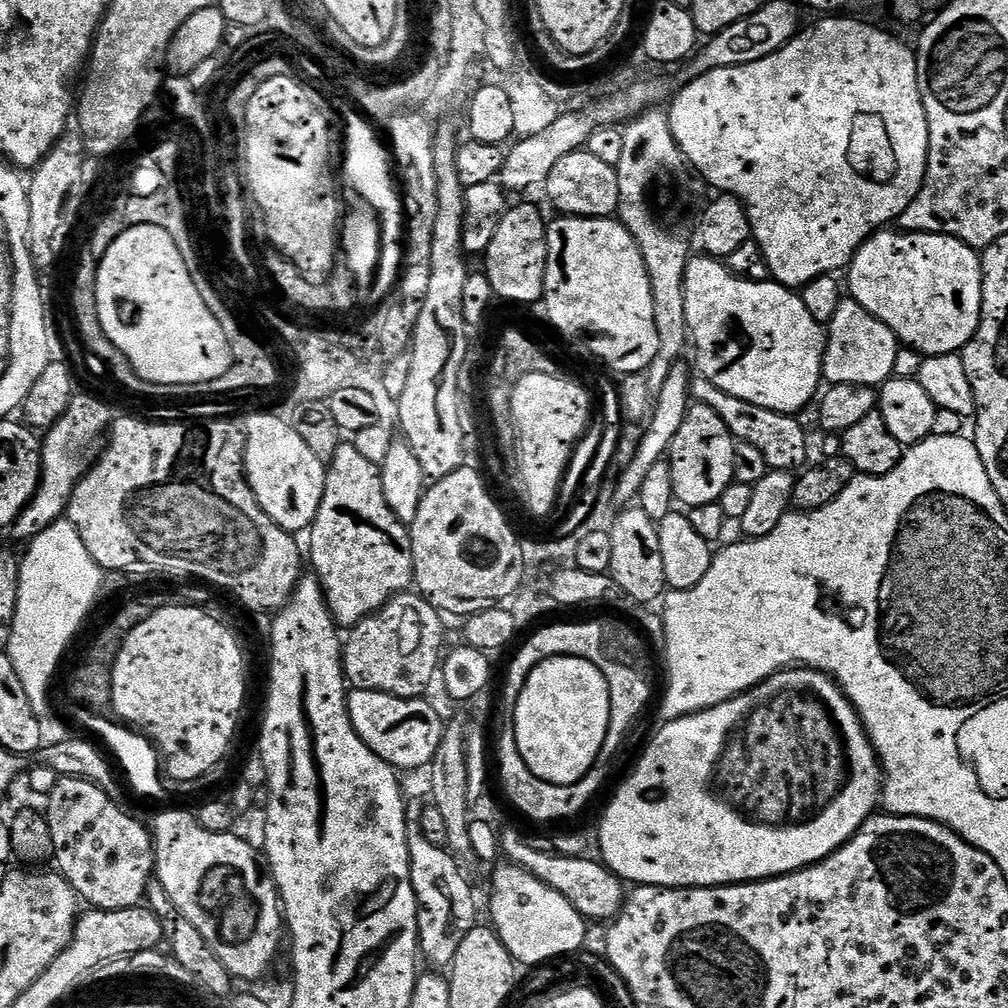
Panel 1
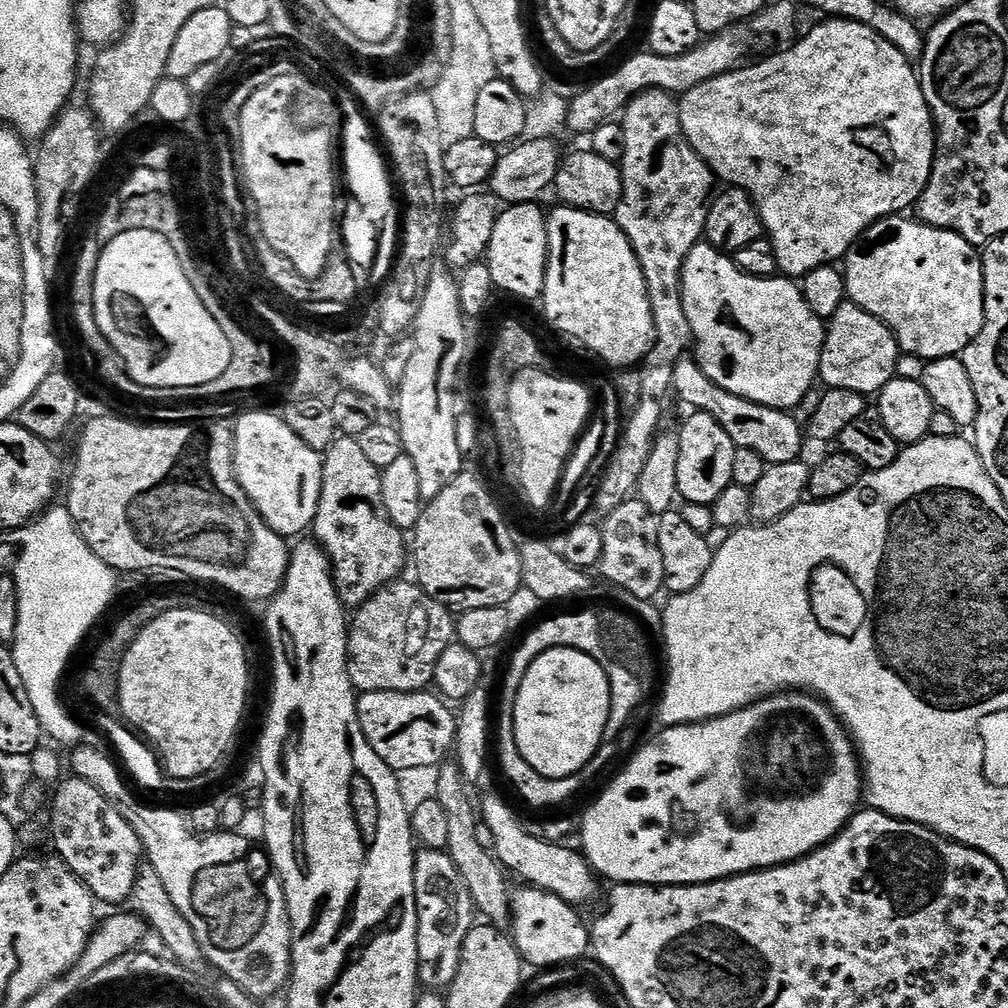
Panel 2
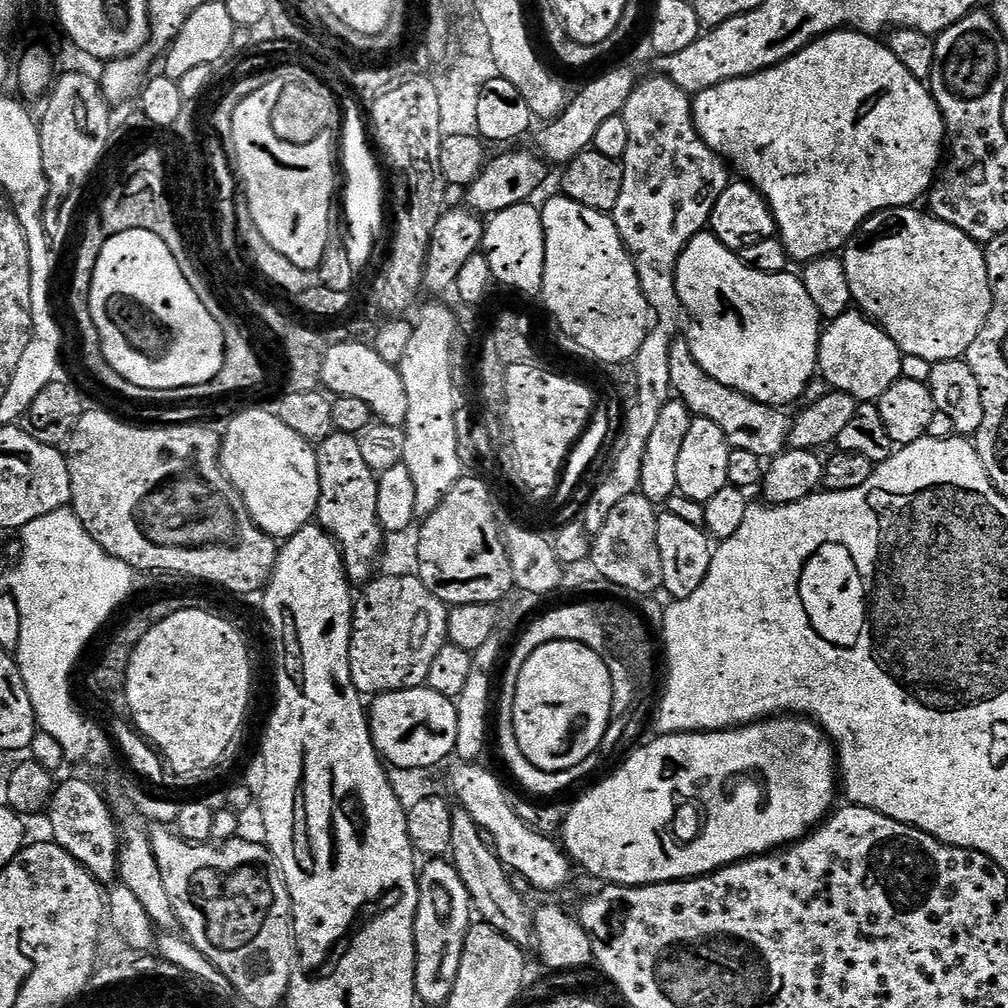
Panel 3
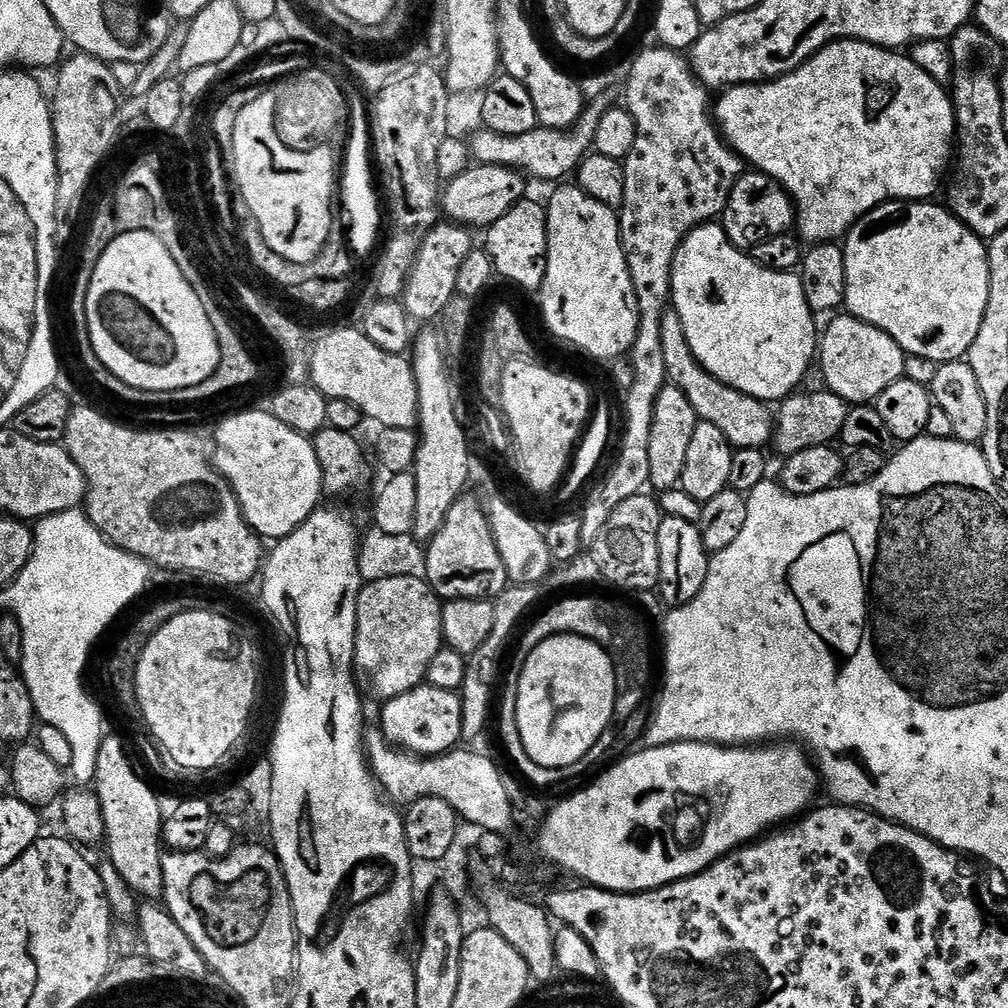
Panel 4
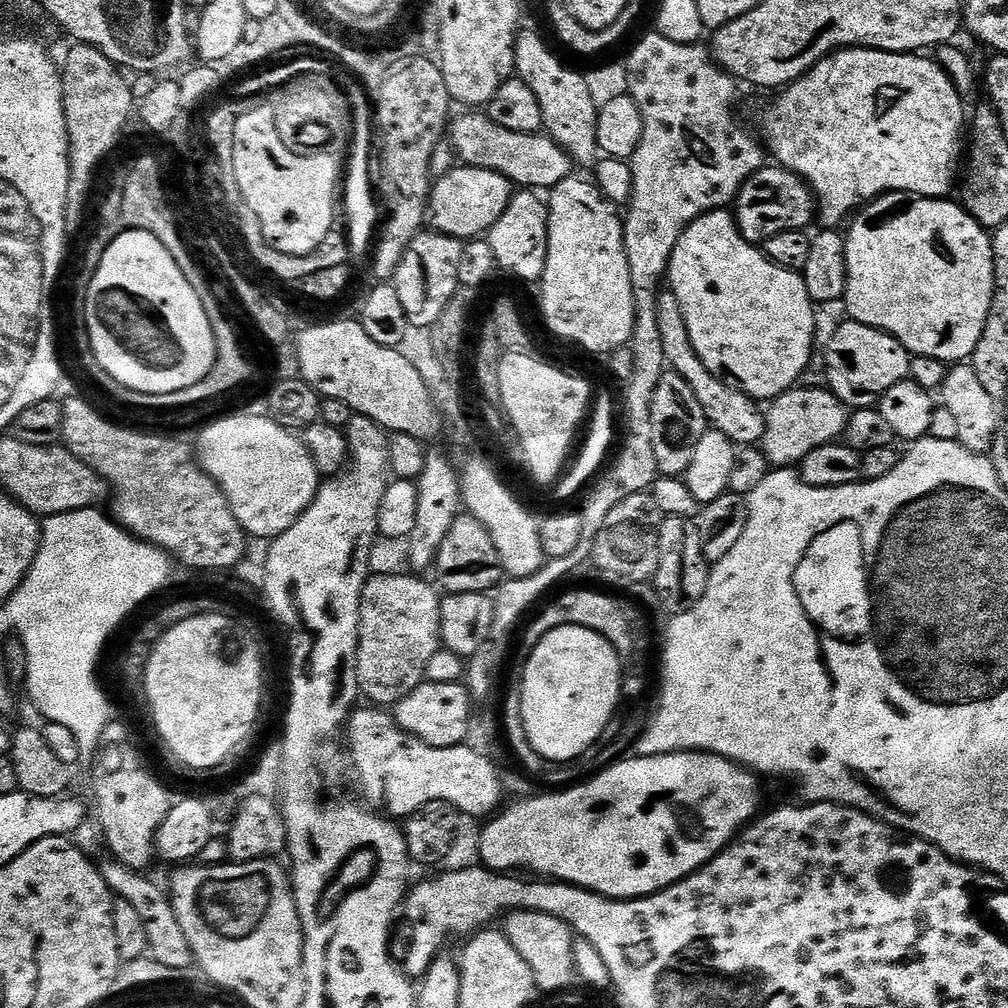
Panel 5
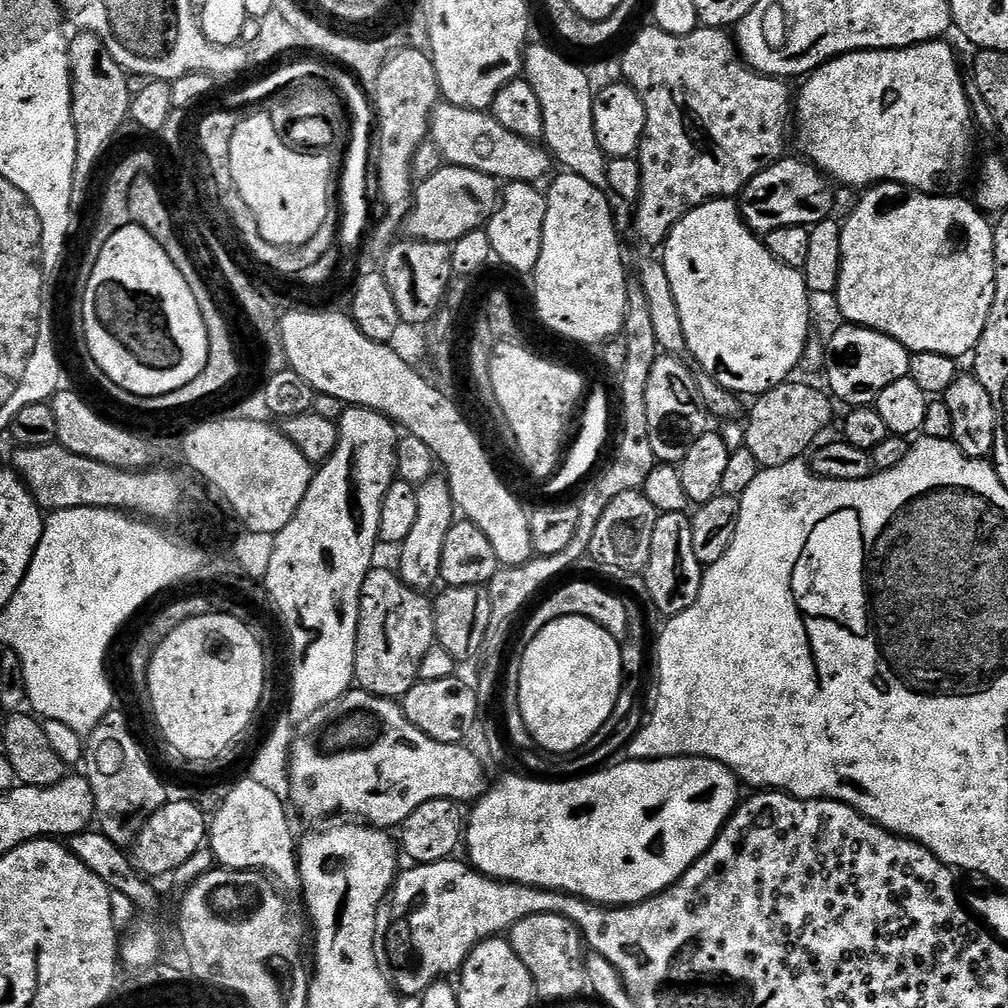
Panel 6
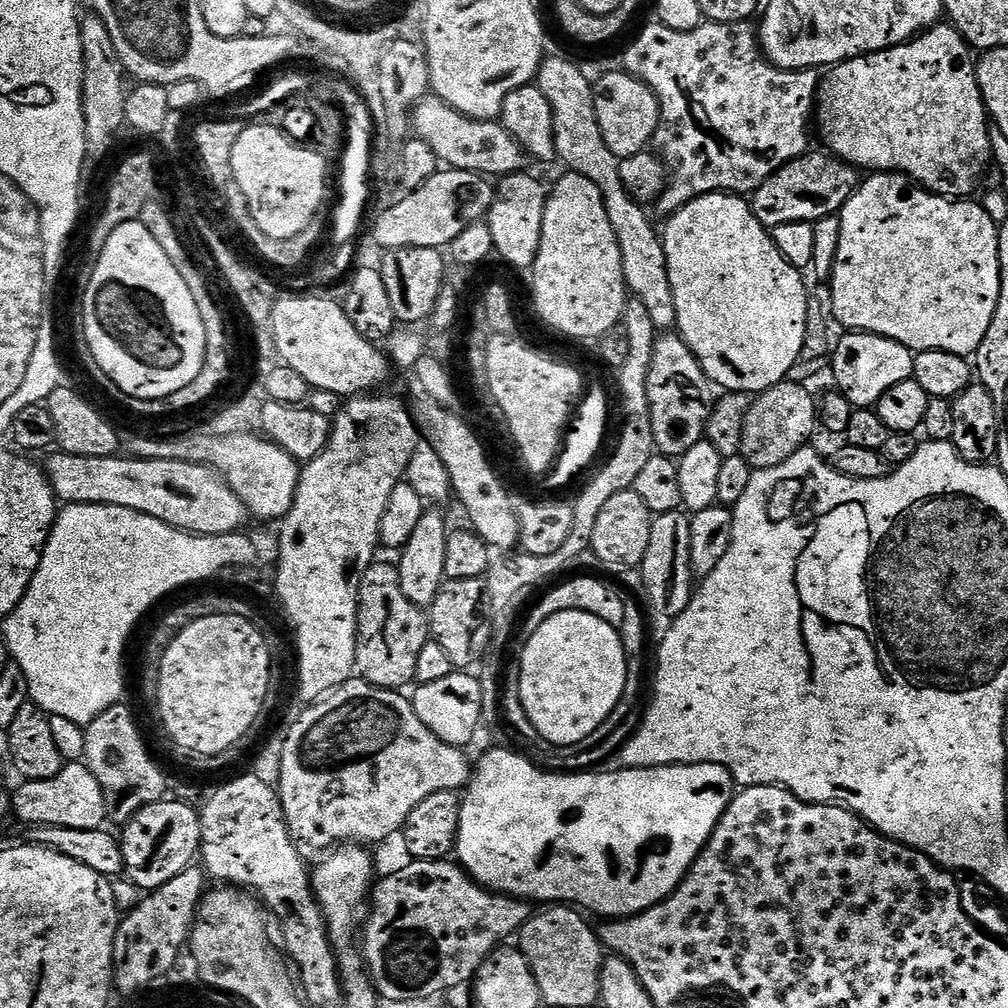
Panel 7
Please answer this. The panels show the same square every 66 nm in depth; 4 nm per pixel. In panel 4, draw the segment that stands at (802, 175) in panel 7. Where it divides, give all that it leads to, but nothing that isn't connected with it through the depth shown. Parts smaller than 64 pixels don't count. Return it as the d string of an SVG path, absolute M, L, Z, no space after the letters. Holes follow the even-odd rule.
M748 170L736 183L726 202L722 223L726 238L730 238L735 248L751 250L770 238L791 233L796 223L796 206L787 190L778 182L760 172Z

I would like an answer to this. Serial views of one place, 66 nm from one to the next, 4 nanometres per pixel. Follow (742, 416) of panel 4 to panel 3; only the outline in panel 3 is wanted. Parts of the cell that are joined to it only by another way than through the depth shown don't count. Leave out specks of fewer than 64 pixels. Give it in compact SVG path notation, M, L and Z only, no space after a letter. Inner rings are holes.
M677 338L672 341L672 349L670 350L670 382L672 383L675 399L681 400L693 417L701 416L710 422L714 422L714 426L718 426L718 430L722 430L722 434L726 434L728 443L733 448L750 450L750 454L758 454L762 458L771 458L782 455L789 447L790 419L780 414L778 407L759 404L758 401L750 399L746 394L742 394L733 388L722 386L722 382L707 376L702 370L702 366L698 366L698 362L693 358L687 339Z

